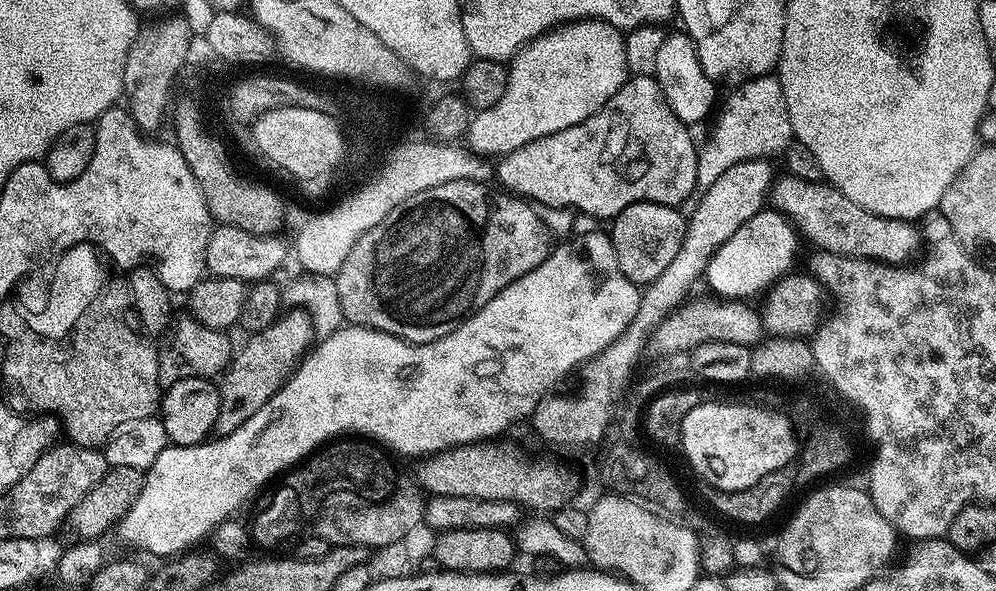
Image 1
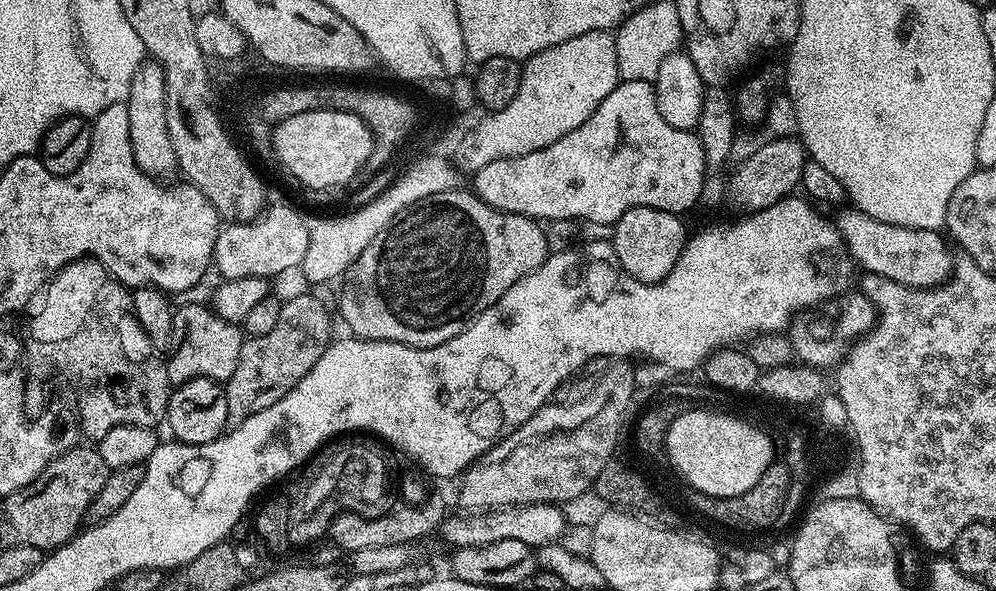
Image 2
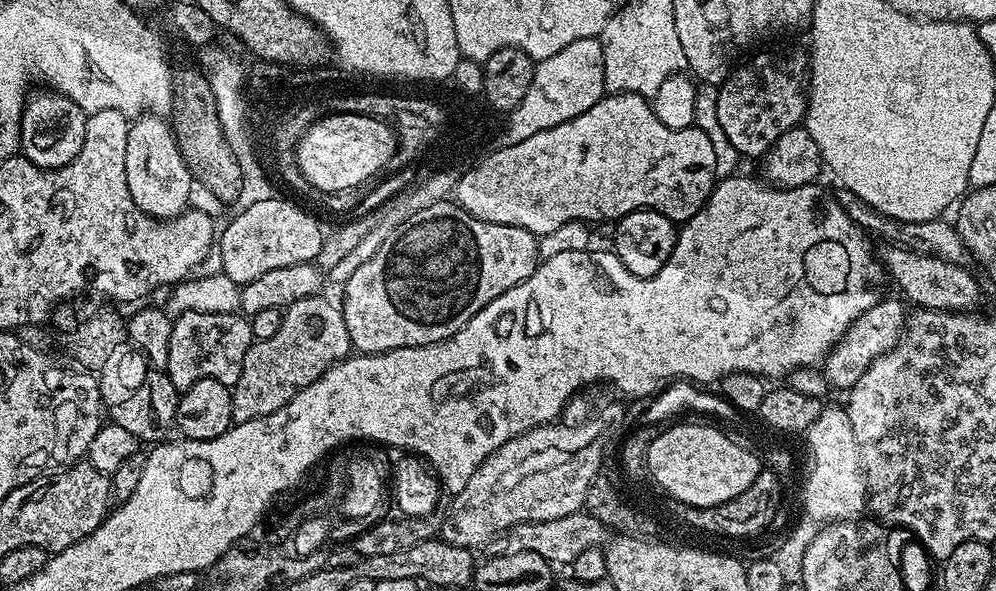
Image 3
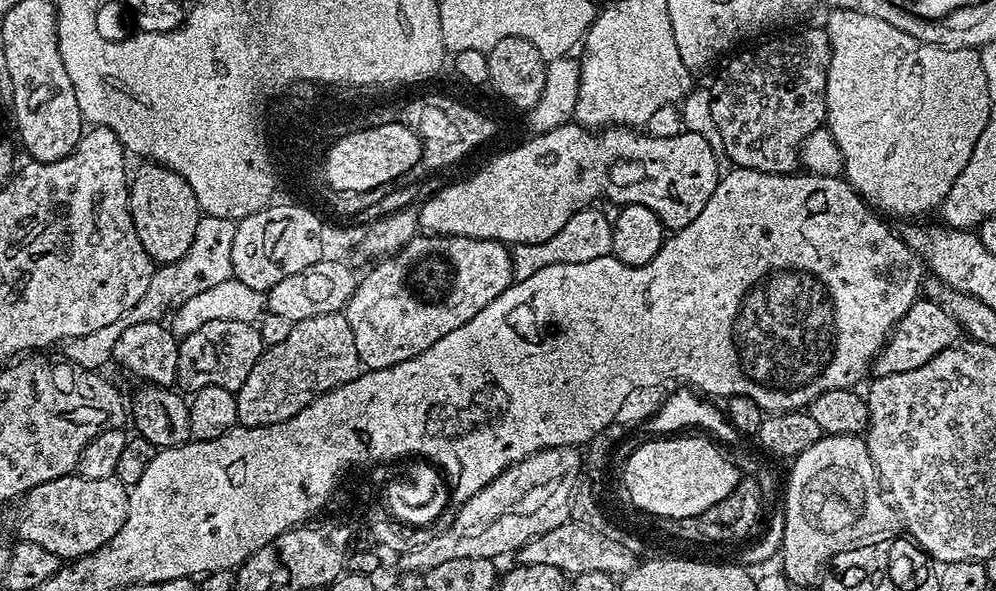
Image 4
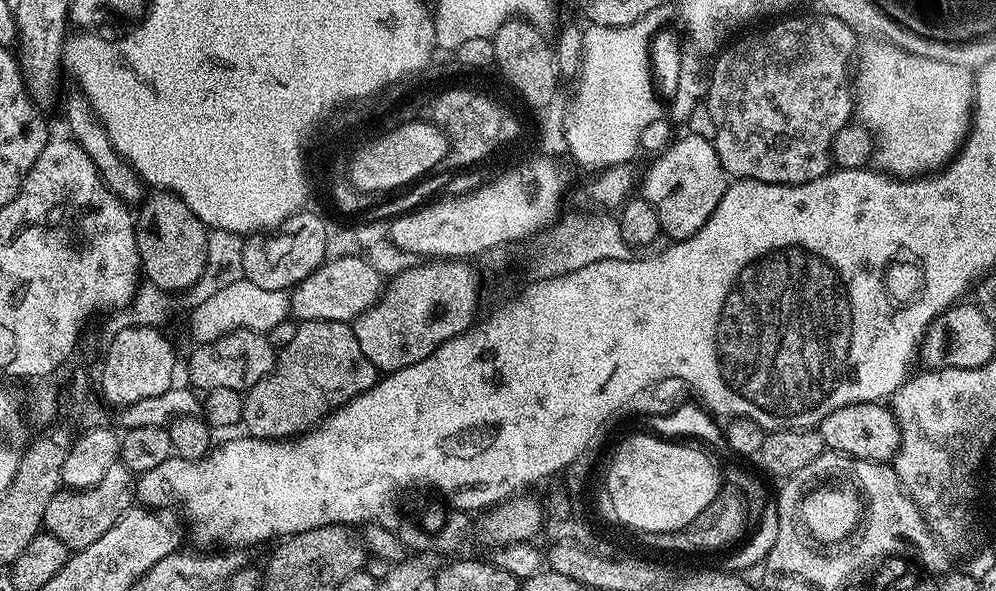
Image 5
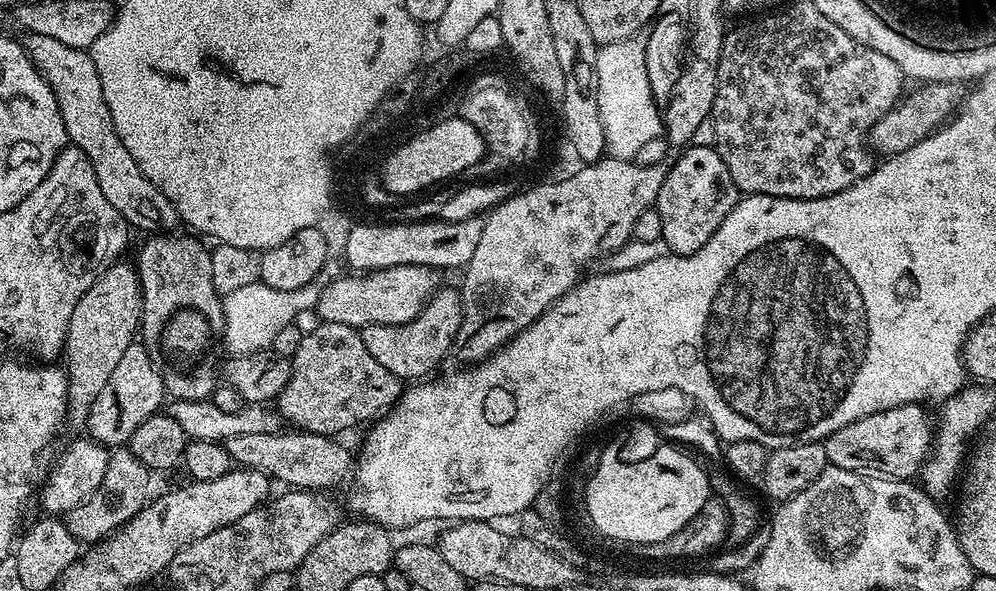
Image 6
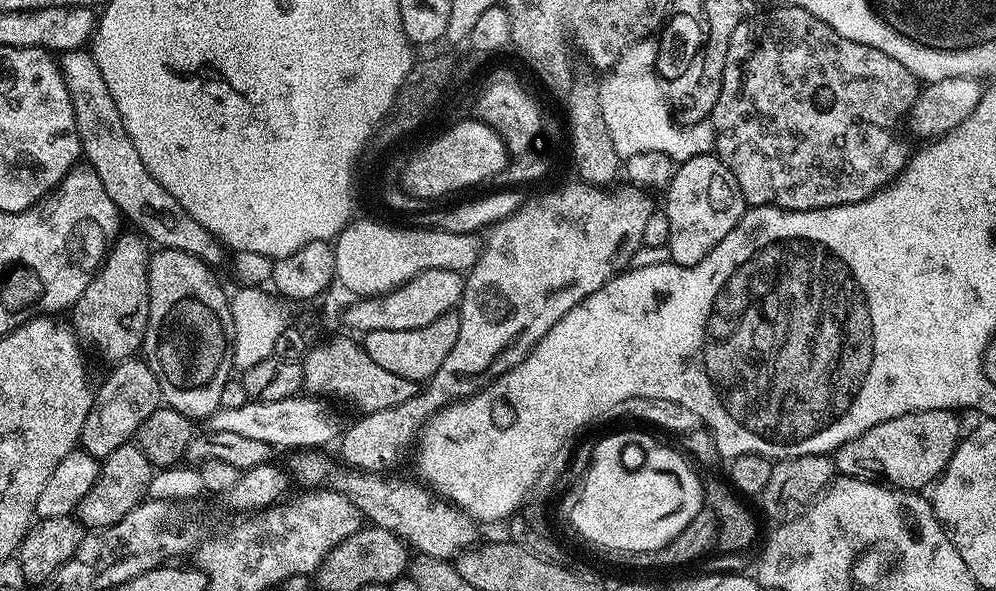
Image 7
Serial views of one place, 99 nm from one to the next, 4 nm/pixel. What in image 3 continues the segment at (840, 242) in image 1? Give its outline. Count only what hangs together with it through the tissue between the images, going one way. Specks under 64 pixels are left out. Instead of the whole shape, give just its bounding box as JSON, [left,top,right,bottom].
[882,246,980,312]

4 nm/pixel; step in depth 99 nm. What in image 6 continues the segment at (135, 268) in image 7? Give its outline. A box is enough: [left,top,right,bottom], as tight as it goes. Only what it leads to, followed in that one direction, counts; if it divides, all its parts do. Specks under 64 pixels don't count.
[63,263,140,429]

